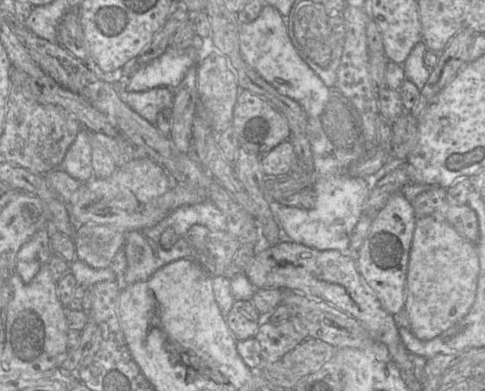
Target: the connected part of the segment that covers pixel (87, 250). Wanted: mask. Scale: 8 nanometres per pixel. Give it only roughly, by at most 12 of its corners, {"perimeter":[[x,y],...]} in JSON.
{"perimeter":[[77,225],[76,259],[110,267],[126,233],[109,225]]}

